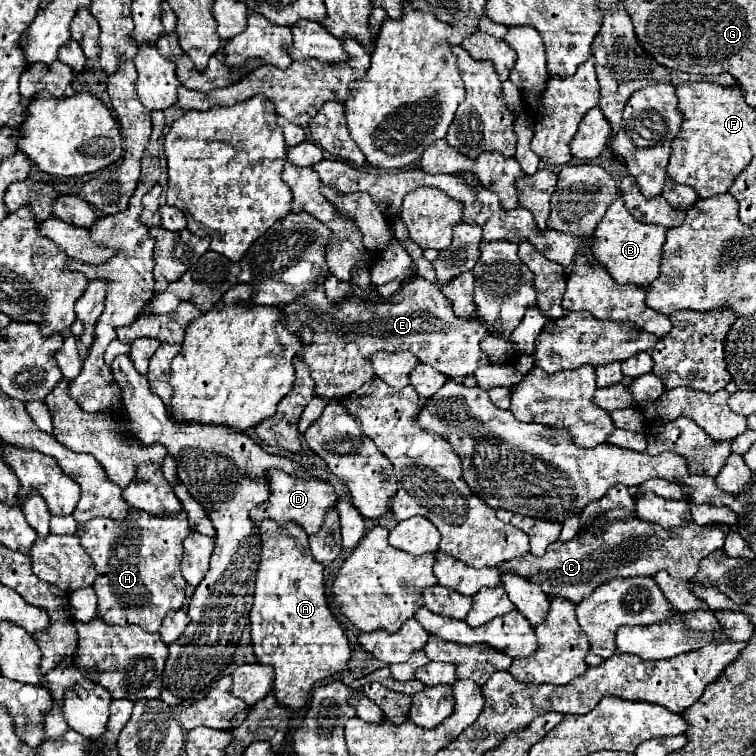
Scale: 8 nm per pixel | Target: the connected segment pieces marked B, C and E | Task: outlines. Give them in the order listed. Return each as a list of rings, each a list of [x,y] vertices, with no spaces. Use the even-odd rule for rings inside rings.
[[[618,196],[606,216],[598,222],[594,230],[594,258],[608,270],[608,274],[618,282],[618,284],[640,284],[640,286],[650,286],[658,276],[660,276],[660,262],[662,262],[662,248],[666,242],[666,232],[668,228],[656,226],[656,224],[642,224],[638,222],[628,208],[624,206],[622,198]]]
[[[634,516],[628,520],[606,522],[602,534],[598,536],[588,528],[582,528],[568,542],[552,542],[542,558],[526,554],[500,564],[500,568],[510,568],[520,576],[526,576],[548,596],[562,596],[578,604],[602,582],[614,578],[652,576],[658,570],[666,570],[672,578],[688,582],[694,578],[700,560],[706,554],[720,550],[724,546],[724,540],[726,534],[722,526],[700,526],[696,522],[686,522],[684,526],[664,530],[658,524],[644,522],[642,518]]]
[[[420,276],[400,288],[390,302],[376,302],[374,306],[372,300],[376,300],[376,292],[362,292],[360,288],[354,288],[354,296],[342,306],[334,306],[328,302],[322,282],[324,280],[320,280],[316,290],[310,290],[298,298],[298,302],[282,308],[290,330],[300,332],[304,324],[314,330],[312,344],[304,346],[298,356],[310,366],[310,376],[316,382],[316,394],[322,398],[338,400],[356,392],[366,380],[372,378],[370,356],[380,350],[408,350],[420,358],[422,364],[430,364],[460,384],[466,376],[474,374],[476,368],[490,364],[488,356],[480,350],[480,340],[488,334],[488,330],[484,330],[476,318],[456,318],[444,294]],[[362,298],[368,298],[368,302],[364,304]]]

